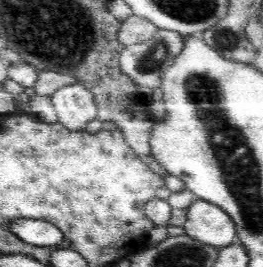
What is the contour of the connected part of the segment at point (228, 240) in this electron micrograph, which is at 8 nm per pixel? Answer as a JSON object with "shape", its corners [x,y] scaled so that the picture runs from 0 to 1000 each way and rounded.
{"shape":[[[768,745],[738,749],[711,775],[711,824],[696,861],[741,903],[829,936],[859,933],[901,903],[905,865],[875,801]]]}

